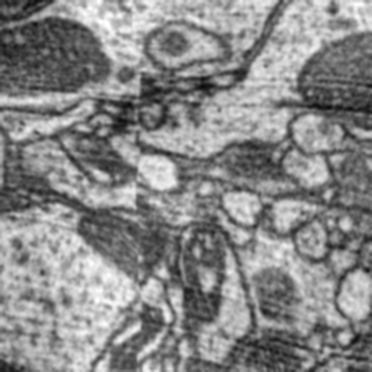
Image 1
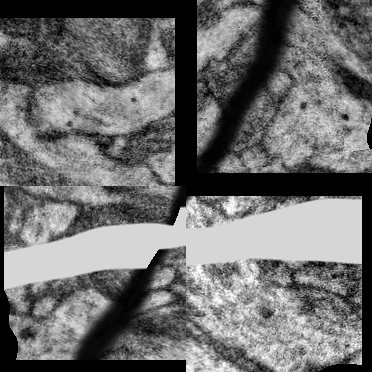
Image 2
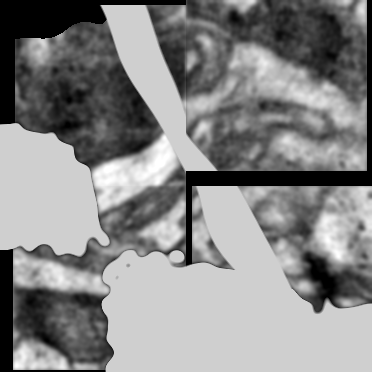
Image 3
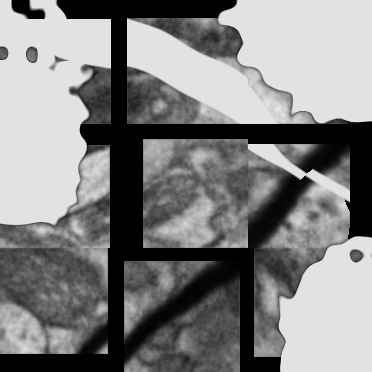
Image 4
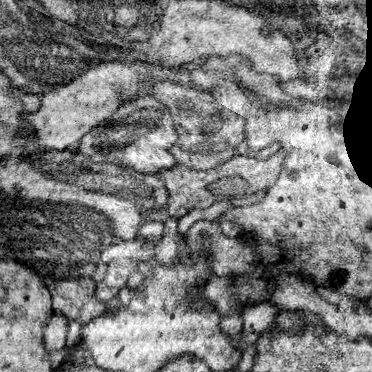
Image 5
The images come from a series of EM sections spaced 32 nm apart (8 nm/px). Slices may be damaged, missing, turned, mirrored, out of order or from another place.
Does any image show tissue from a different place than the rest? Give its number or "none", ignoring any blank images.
1

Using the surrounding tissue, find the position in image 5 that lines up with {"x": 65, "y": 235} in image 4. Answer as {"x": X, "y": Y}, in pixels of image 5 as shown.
{"x": 80, "y": 157}

